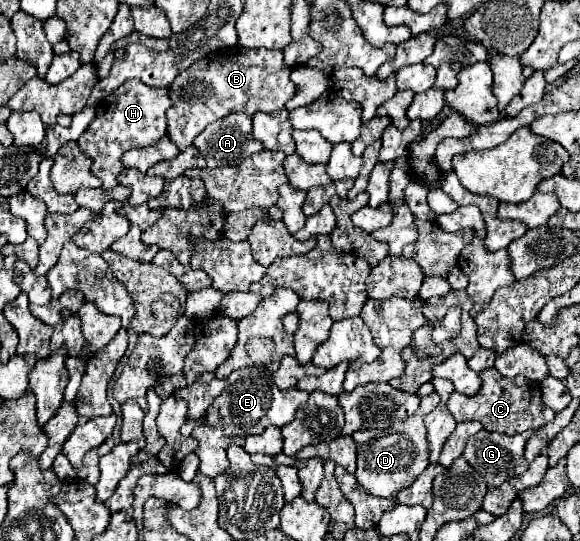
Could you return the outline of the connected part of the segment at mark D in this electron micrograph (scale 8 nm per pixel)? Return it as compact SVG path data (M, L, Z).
M434 391L420 401L420 409L416 415L408 417L408 421L396 423L392 429L378 431L378 429L360 429L352 437L358 447L358 469L356 479L358 483L376 497L384 499L396 499L396 493L416 481L420 473L430 465L430 451L428 451L428 439L426 439L426 427L424 417L436 409L440 403L440 395Z

